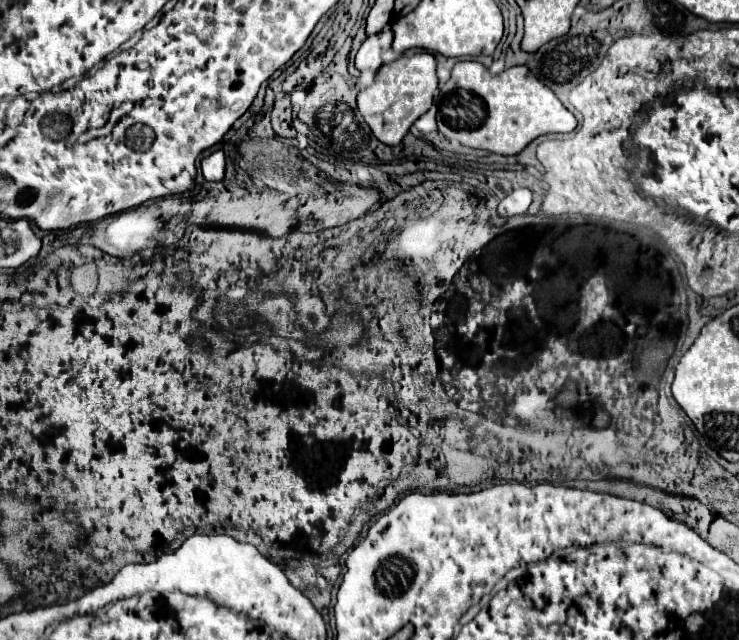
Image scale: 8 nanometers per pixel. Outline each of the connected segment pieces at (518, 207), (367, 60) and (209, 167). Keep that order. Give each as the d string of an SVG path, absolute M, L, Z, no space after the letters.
M516 188L506 198L498 202L498 214L500 216L516 216L524 214L532 202L532 192L528 188Z
M384 28L382 32L368 36L356 54L356 68L358 70L378 70L382 66L382 52L386 52L390 44L392 44L390 28Z
M216 150L214 154L206 156L200 162L200 166L206 180L222 180L224 178L224 152Z

